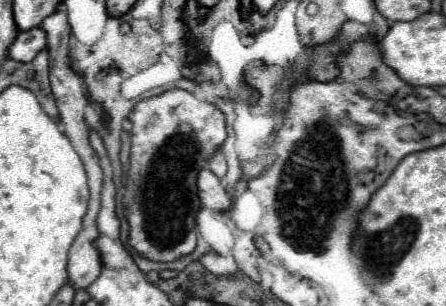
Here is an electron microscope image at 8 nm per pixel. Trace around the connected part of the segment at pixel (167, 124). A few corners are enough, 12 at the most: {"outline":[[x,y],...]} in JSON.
{"outline":[[187,90],[129,114],[129,244],[193,252],[195,178],[227,138]]}

